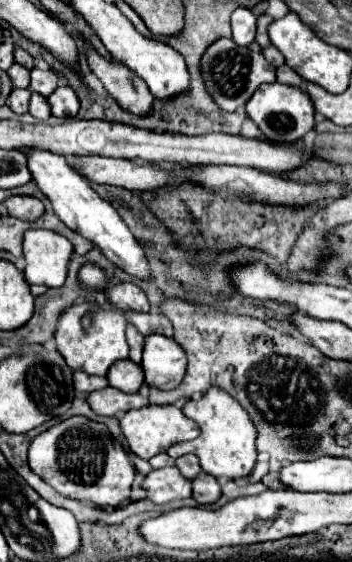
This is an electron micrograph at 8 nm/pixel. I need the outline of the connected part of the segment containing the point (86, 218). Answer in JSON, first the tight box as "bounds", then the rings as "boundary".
{"bounds":[21,146,149,278],"boundary":[[[33,146],[21,148],[21,152],[27,156],[27,168],[29,168],[35,184],[51,200],[55,214],[71,230],[75,230],[83,238],[91,240],[115,266],[123,268],[127,274],[137,276],[137,278],[149,278],[147,258],[145,258],[141,246],[137,244],[137,240],[133,238],[131,230],[127,228],[127,224],[121,220],[117,210],[107,200],[103,200],[73,166],[67,164],[65,156],[49,152],[49,150],[33,148]]]}

